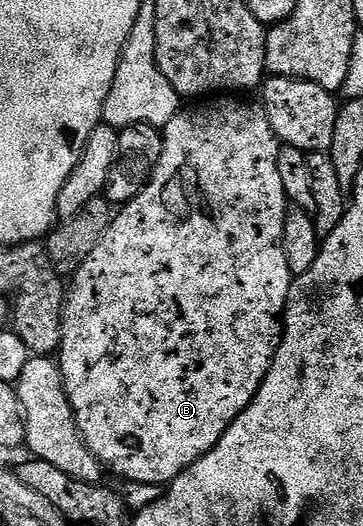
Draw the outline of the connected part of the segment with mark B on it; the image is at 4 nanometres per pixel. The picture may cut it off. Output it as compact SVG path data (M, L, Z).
M214 102L199 110L183 109L162 130L162 155L150 183L144 192L140 192L140 196L125 203L113 215L107 234L73 275L62 320L62 345L56 361L62 372L66 395L74 409L80 436L109 473L111 470L142 486L165 487L218 443L236 416L248 409L267 372L274 365L278 345L282 342L286 301L292 281L282 247L288 199L278 167L279 149L278 138L272 124L268 124L268 116L261 105Z

